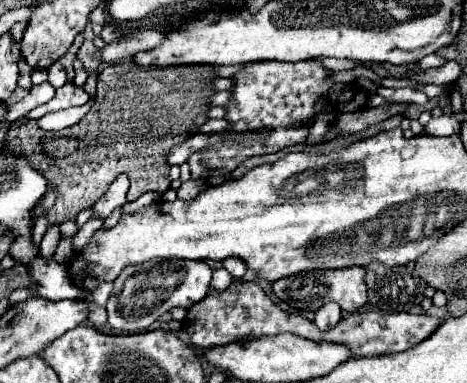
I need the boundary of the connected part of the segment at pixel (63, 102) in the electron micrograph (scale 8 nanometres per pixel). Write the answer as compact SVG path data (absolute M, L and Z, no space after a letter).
M67 82L65 86L61 86L57 92L55 92L55 98L49 100L49 102L38 106L31 110L26 119L38 120L46 113L55 112L55 110L63 110L63 108L71 108L71 106L83 106L89 102L89 96L83 88L77 88L73 82Z

